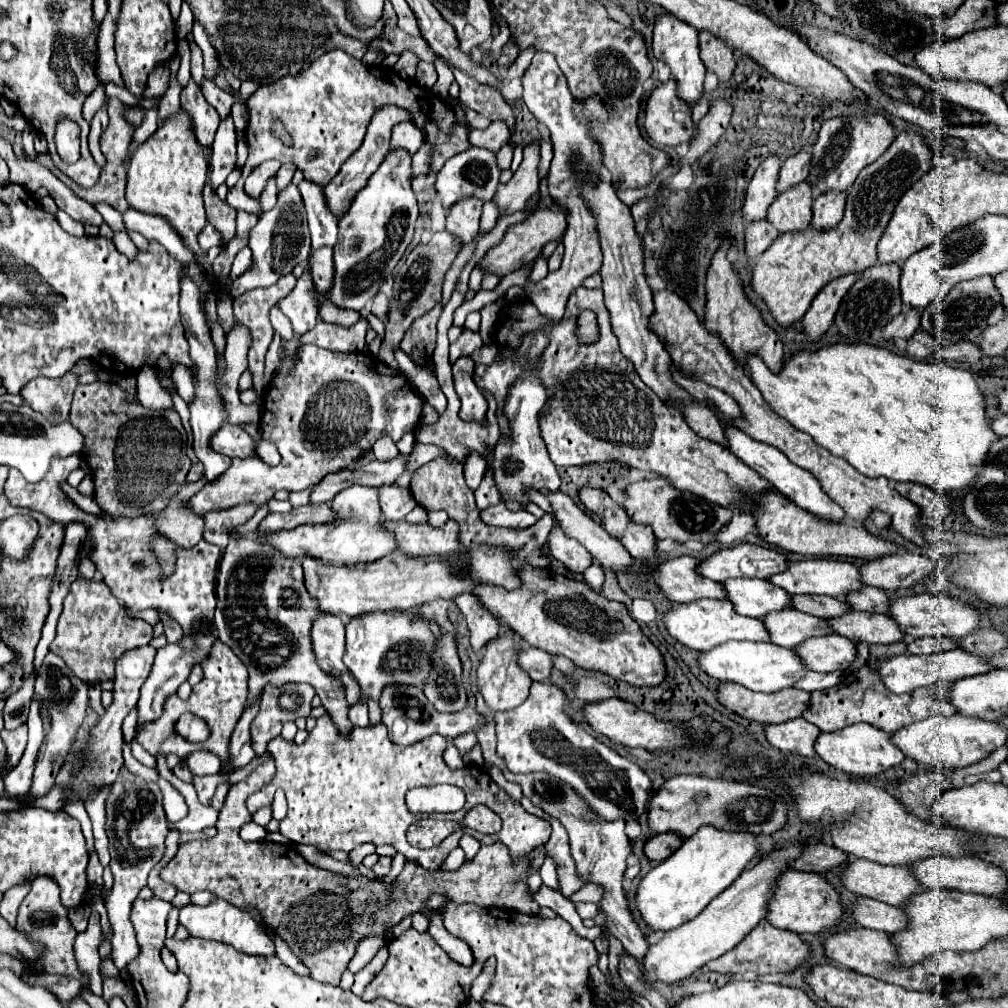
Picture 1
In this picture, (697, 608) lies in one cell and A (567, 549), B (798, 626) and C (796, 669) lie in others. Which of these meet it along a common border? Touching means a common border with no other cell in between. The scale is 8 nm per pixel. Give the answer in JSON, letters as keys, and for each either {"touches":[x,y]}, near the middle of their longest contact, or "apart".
{"A":"apart","B":{"touches":[765,628]},"C":{"touches":[735,640]}}

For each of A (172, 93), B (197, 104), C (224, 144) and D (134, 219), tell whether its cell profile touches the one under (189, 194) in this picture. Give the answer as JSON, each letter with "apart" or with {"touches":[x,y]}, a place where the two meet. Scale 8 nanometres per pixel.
{"A":{"touches":[169,117]},"B":{"touches":[192,130]},"C":{"touches":[208,169]},"D":{"touches":[170,225]}}

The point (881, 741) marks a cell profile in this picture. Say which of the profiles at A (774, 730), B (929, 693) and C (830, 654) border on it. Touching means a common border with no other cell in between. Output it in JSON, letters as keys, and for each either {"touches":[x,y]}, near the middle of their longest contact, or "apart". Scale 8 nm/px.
{"A":{"touches":[814,744]},"B":{"touches":[857,723]},"C":"apart"}

